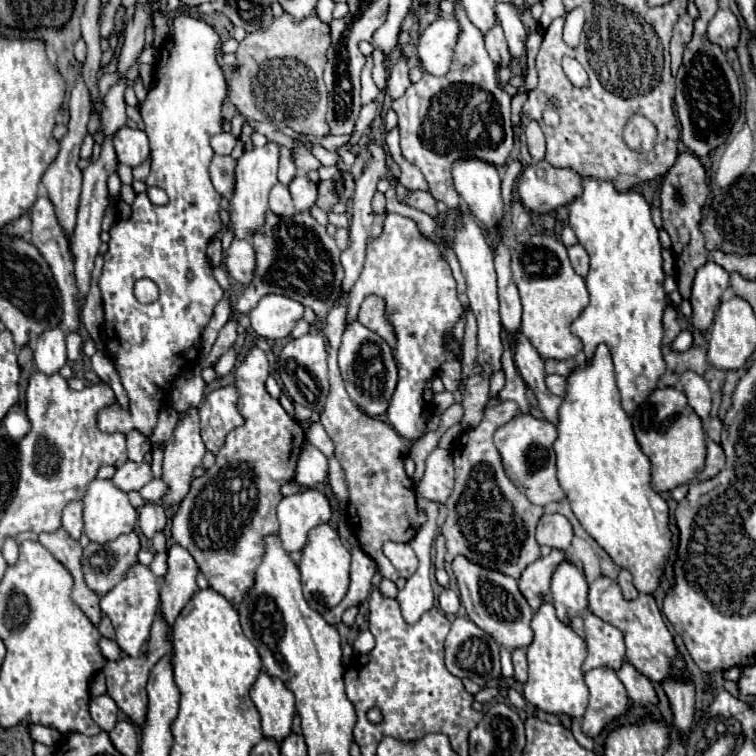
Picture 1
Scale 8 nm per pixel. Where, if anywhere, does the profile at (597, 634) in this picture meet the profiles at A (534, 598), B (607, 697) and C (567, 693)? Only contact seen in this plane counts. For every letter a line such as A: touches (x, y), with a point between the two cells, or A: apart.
A: apart
B: touches (601, 667)
C: touches (586, 655)

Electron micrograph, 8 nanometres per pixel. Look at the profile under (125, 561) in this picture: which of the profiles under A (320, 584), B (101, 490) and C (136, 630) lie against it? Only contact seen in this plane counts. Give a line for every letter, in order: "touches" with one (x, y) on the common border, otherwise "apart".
A: apart
B: touches (112, 539)
C: touches (119, 581)

